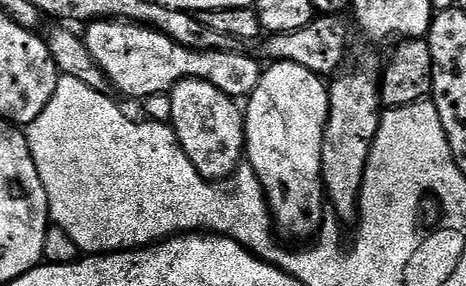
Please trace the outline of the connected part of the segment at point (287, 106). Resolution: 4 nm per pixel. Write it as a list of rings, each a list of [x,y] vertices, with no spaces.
[[[294,62],[269,63],[260,73],[258,86],[247,97],[243,114],[246,164],[258,178],[275,227],[292,236],[310,235],[326,213],[326,197],[324,183],[320,181],[320,171],[322,138],[328,121],[328,84],[315,72],[306,70],[306,66],[298,66]]]

